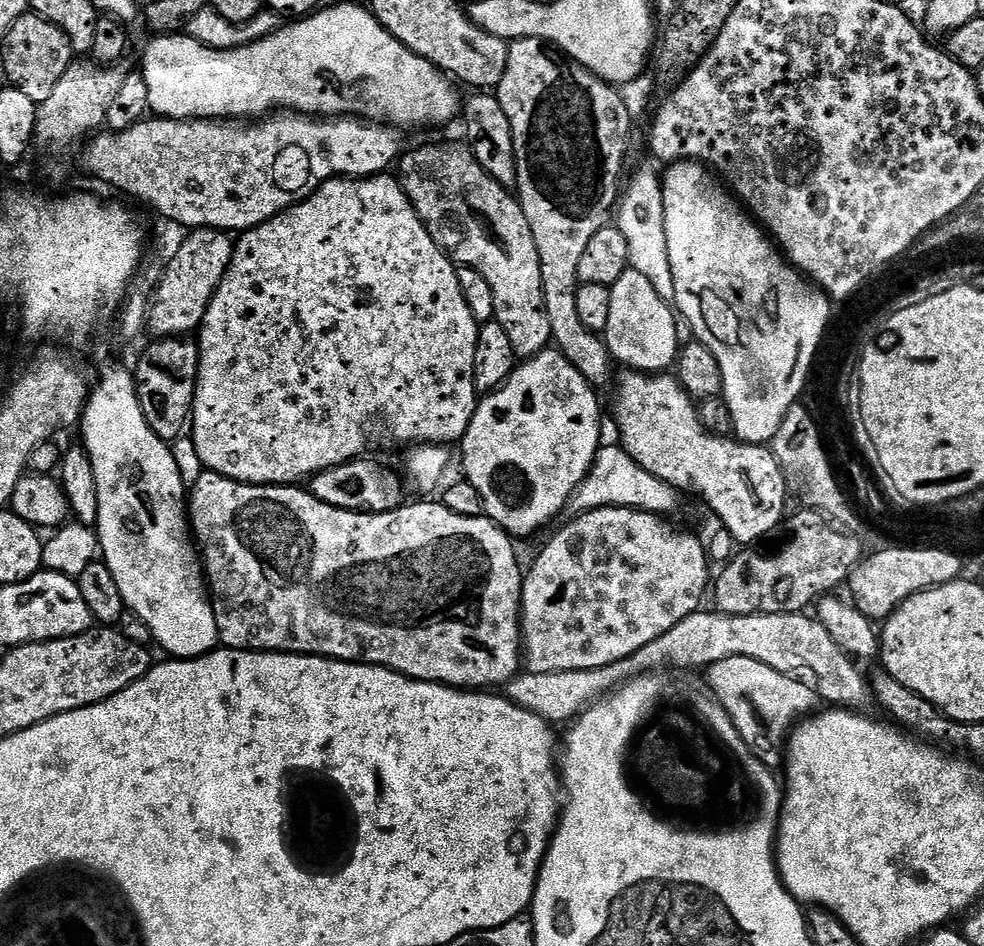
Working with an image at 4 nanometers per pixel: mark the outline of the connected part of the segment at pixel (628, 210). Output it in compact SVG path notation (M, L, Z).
M640 168L633 174L629 184L627 181L626 191L619 201L618 211L614 216L614 224L620 229L622 238L626 238L628 267L650 278L650 286L658 290L658 298L669 302L675 301L674 270L670 270L670 254L666 242L664 186L659 171L655 172L652 168Z

